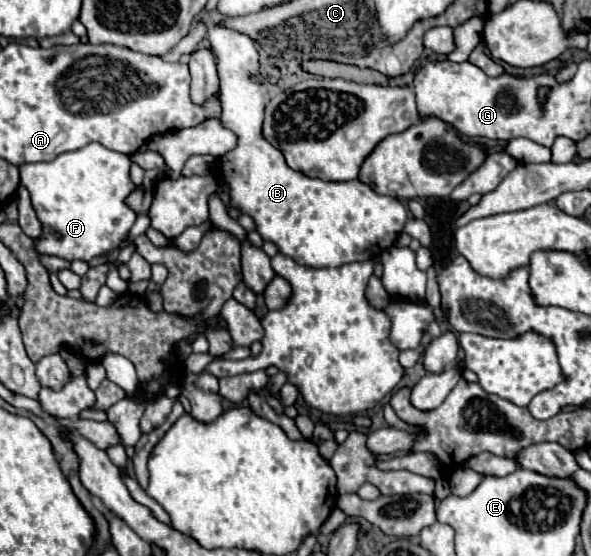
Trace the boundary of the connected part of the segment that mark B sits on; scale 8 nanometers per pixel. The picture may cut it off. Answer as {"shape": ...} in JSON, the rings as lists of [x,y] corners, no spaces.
{"shape":[[[212,24],[208,28],[208,40],[212,44],[212,52],[218,58],[220,100],[222,100],[220,120],[238,136],[238,146],[232,152],[224,154],[218,162],[220,176],[230,184],[230,206],[238,206],[244,214],[250,214],[264,240],[274,242],[282,254],[294,258],[298,264],[304,266],[324,268],[378,258],[386,248],[394,246],[408,218],[408,212],[398,202],[398,198],[376,194],[368,184],[362,184],[360,180],[326,182],[292,170],[286,164],[282,152],[262,138],[264,106],[270,100],[270,88],[266,84],[256,82],[258,50],[254,40],[250,40],[250,36],[242,36],[242,32],[234,32],[234,28],[222,28],[222,24]]]}

